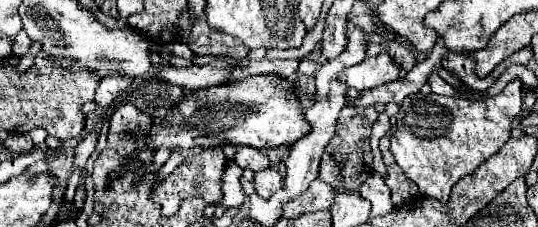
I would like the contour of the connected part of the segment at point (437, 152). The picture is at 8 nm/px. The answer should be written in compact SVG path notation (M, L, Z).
M512 80L498 96L486 100L462 100L440 94L416 92L404 98L396 114L396 132L390 136L390 152L406 176L424 196L448 202L452 186L472 174L486 158L498 152L510 138L512 120L522 110L522 82Z

